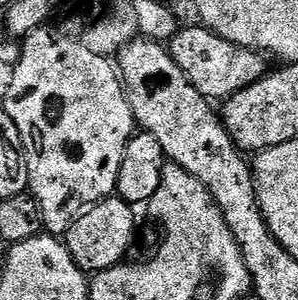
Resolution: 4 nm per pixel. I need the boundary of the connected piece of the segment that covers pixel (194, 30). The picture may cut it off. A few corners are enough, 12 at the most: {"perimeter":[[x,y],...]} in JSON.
{"perimeter":[[205,25],[170,36],[176,65],[205,99],[267,75],[263,52]]}

